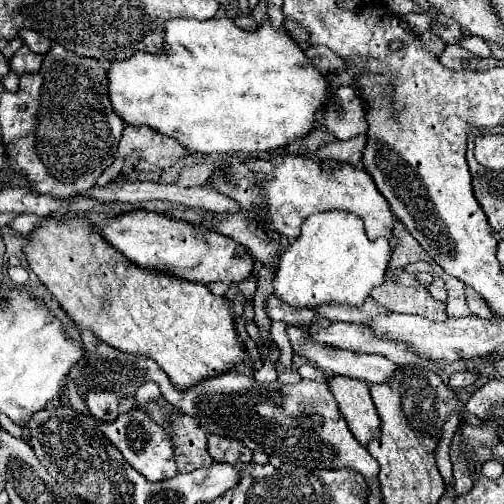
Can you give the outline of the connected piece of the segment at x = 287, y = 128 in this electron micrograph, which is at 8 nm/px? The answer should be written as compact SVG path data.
M173 18L165 22L165 54L145 54L145 52L137 52L133 54L129 60L123 62L111 62L107 78L109 78L109 98L111 104L115 108L115 112L123 118L125 124L133 124L133 126L149 126L169 138L175 138L177 142L181 142L185 148L193 150L193 152L203 152L203 154L211 154L211 152L247 152L247 154L265 154L265 152L273 152L277 148L285 148L287 144L305 138L311 130L315 130L317 126L317 112L321 112L323 116L327 114L329 108L337 108L337 98L333 96L333 84L327 80L331 74L335 74L333 70L321 72L317 66L313 66L313 62L305 56L305 52L299 48L299 44L287 34L285 28L273 28L271 20L267 18L259 30L255 32L245 32L241 28L237 28L233 24L233 20L229 18L221 18L221 20L195 20L195 18Z

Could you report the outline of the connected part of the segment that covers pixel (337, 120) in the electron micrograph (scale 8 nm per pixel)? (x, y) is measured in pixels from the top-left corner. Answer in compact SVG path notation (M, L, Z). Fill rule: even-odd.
M357 84L339 86L335 96L341 102L341 112L329 112L325 116L327 130L339 140L349 140L367 130L365 120L365 98L357 92Z

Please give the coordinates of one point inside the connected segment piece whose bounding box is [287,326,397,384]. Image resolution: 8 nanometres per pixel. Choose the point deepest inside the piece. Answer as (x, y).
(374, 369)

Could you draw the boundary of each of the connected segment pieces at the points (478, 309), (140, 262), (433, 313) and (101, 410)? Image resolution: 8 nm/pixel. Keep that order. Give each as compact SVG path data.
M465 288L465 296L467 296L467 306L475 316L479 316L479 318L491 318L493 316L487 302L473 288Z
M133 210L129 214L119 216L115 222L103 226L101 234L109 244L113 244L113 248L117 248L125 258L135 262L137 266L167 272L189 282L237 284L253 276L255 260L245 250L245 246L211 228L195 228L189 222L181 222L165 214Z
M394 269L386 274L385 281L372 289L375 304L383 304L389 312L419 314L429 320L445 320L445 302L437 302L427 286L419 284L415 276L405 274L404 269Z
M89 392L87 394L89 412L101 422L113 422L117 418L117 396L113 392Z

